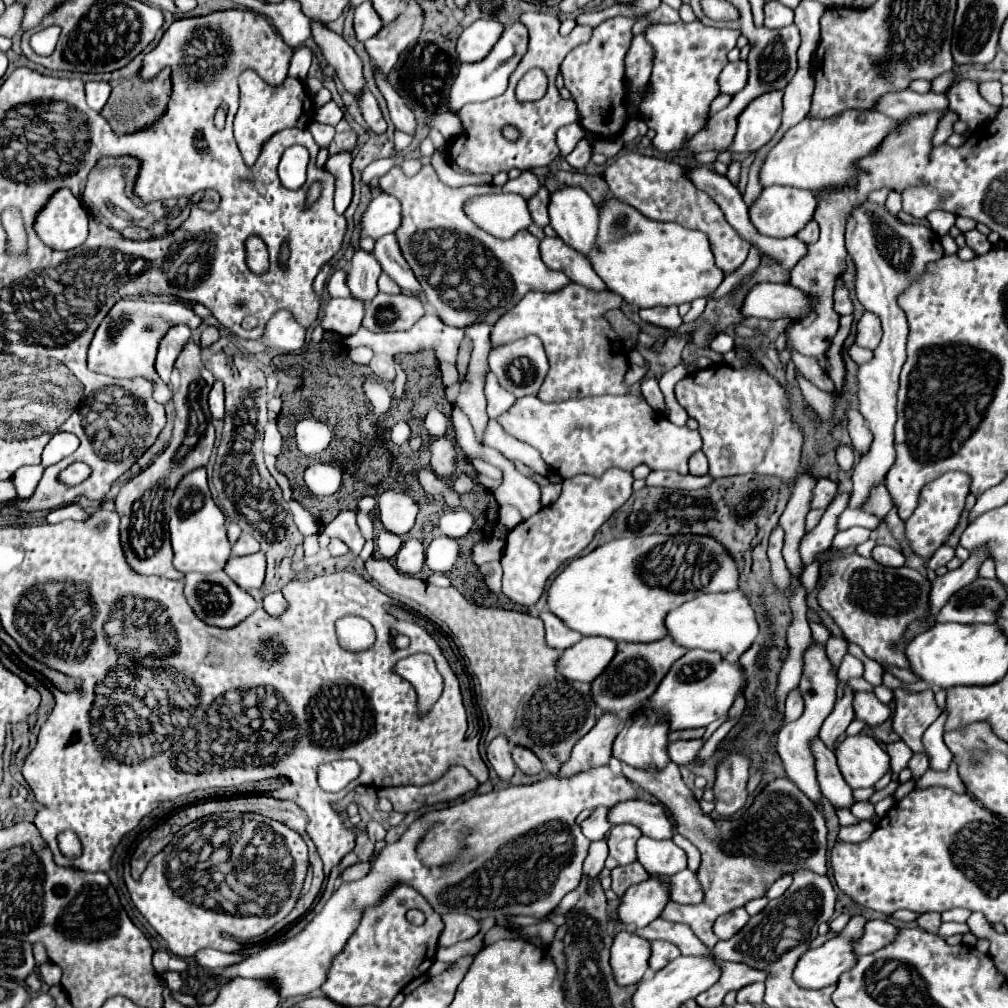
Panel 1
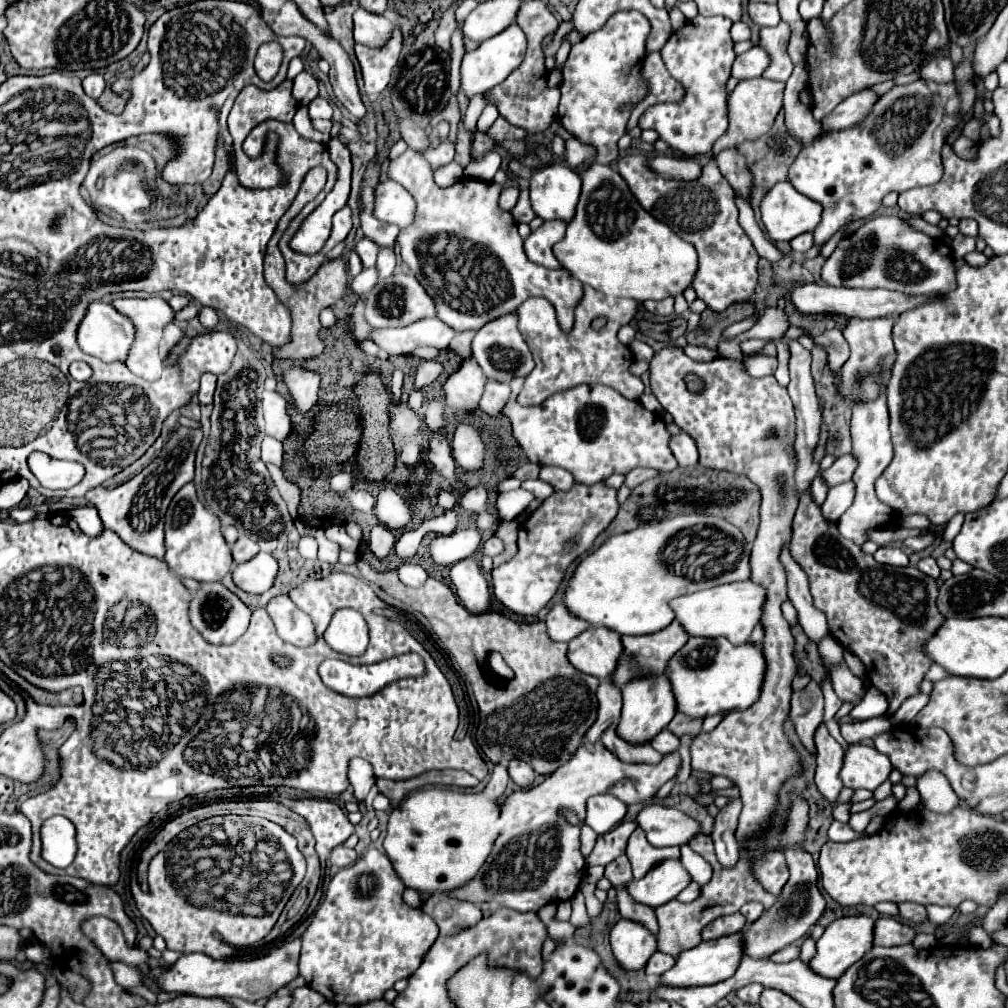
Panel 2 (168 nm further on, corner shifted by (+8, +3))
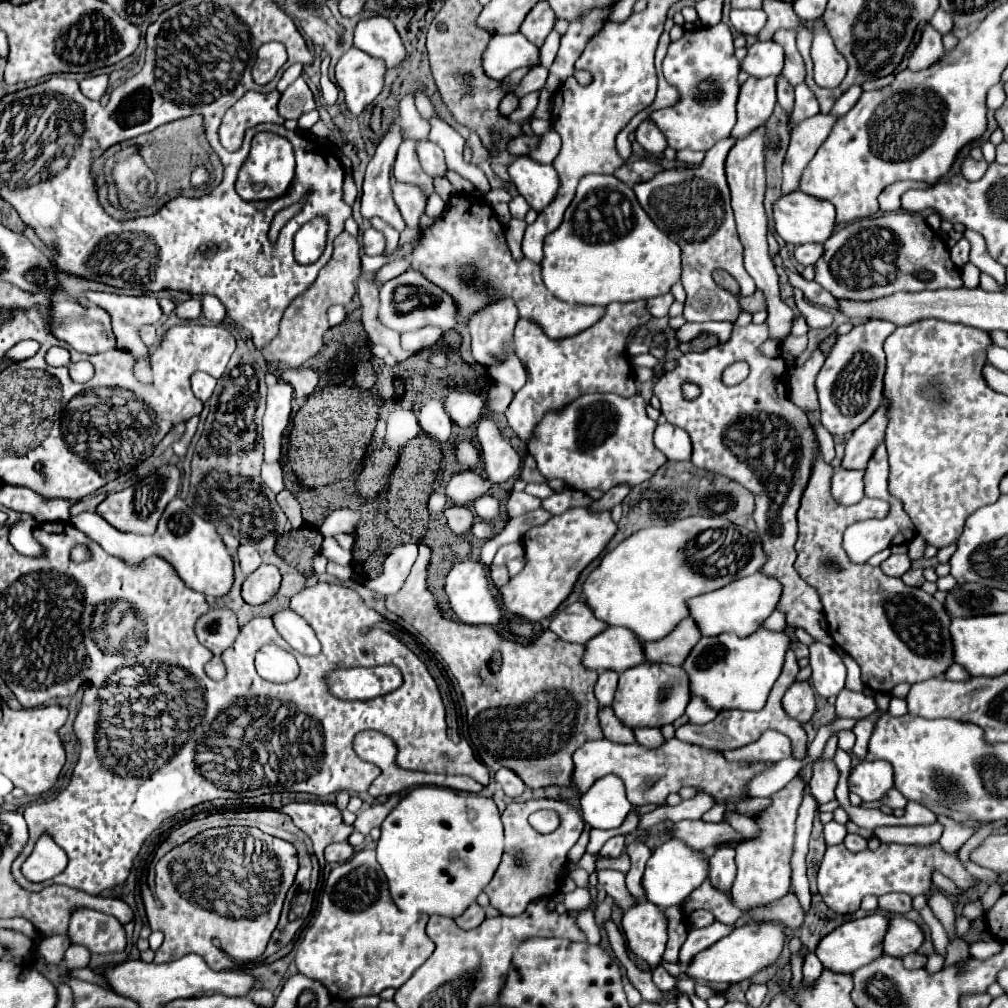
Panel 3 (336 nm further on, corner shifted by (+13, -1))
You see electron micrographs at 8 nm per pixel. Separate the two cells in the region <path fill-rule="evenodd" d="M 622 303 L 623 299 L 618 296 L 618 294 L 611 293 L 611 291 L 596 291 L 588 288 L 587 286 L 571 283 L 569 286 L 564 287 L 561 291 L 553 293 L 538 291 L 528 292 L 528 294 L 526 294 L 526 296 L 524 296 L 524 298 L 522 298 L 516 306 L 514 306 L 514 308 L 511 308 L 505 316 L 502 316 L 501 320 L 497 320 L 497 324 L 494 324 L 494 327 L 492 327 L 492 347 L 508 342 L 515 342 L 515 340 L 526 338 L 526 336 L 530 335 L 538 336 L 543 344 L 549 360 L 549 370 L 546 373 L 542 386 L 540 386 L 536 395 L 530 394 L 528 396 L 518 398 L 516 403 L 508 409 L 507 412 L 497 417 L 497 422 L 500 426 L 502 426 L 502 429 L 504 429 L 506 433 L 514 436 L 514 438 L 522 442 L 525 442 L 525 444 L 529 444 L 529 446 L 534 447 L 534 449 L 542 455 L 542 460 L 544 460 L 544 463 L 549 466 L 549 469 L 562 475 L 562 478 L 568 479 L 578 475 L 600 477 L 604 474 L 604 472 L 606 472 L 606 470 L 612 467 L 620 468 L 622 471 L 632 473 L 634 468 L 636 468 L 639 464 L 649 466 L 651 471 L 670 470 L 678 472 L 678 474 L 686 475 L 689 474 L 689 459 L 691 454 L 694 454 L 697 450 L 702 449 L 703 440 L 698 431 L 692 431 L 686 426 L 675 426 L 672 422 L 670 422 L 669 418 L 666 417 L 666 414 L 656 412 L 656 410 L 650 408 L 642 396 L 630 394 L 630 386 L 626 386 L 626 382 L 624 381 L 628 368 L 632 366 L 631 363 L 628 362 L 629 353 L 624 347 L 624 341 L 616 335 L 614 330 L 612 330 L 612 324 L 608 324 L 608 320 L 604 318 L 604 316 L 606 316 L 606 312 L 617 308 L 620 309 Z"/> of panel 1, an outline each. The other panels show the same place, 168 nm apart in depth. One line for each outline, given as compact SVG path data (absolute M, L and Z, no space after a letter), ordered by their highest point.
M571 283L561 291L531 291L511 308L491 331L492 347L535 335L540 338L549 360L549 370L536 396L542 402L559 402L596 395L630 393L624 377L631 365L624 341L604 318L606 312L620 309L623 299L611 291L596 291Z
M630 393L596 395L551 403L542 402L536 395L530 394L518 398L507 412L497 417L497 422L506 433L534 447L542 455L542 460L549 469L565 479L578 475L600 477L612 467L632 473L639 464L649 466L651 471L670 470L686 475L689 474L691 454L702 449L703 446L698 431L692 431L686 426L675 426L666 414L650 408L642 396Z

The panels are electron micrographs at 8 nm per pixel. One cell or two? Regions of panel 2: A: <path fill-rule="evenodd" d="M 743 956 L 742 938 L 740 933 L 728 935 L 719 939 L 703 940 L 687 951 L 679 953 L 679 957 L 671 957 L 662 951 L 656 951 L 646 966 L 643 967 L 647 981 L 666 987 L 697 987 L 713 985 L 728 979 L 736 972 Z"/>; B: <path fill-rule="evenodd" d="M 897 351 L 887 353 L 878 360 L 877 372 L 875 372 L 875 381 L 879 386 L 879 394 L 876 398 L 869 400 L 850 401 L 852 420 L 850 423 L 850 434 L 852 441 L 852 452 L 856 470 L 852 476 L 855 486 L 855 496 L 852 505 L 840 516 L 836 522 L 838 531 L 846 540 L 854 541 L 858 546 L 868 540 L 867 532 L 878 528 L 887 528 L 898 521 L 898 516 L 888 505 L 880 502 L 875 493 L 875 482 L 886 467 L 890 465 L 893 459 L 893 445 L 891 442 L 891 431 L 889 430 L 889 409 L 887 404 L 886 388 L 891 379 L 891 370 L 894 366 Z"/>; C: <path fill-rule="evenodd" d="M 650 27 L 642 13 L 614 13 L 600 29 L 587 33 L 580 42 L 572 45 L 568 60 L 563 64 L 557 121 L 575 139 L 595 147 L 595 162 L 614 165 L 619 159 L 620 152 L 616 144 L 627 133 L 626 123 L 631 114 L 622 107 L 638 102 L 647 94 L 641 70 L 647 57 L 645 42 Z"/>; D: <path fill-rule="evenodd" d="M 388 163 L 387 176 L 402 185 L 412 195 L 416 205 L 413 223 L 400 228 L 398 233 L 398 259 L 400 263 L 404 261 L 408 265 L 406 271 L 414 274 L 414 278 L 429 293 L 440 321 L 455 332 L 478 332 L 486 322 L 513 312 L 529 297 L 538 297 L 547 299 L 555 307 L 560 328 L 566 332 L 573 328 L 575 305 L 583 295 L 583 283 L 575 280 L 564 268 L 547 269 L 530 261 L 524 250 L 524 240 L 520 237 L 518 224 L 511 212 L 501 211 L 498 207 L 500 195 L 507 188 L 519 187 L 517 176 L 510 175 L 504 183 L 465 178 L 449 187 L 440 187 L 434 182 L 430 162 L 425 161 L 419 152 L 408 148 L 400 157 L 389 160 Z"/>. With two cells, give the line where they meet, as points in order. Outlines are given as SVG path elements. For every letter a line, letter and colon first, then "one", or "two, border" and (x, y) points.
A: two, border (675, 958), (674, 962), (655, 983)
B: one
C: one
D: one

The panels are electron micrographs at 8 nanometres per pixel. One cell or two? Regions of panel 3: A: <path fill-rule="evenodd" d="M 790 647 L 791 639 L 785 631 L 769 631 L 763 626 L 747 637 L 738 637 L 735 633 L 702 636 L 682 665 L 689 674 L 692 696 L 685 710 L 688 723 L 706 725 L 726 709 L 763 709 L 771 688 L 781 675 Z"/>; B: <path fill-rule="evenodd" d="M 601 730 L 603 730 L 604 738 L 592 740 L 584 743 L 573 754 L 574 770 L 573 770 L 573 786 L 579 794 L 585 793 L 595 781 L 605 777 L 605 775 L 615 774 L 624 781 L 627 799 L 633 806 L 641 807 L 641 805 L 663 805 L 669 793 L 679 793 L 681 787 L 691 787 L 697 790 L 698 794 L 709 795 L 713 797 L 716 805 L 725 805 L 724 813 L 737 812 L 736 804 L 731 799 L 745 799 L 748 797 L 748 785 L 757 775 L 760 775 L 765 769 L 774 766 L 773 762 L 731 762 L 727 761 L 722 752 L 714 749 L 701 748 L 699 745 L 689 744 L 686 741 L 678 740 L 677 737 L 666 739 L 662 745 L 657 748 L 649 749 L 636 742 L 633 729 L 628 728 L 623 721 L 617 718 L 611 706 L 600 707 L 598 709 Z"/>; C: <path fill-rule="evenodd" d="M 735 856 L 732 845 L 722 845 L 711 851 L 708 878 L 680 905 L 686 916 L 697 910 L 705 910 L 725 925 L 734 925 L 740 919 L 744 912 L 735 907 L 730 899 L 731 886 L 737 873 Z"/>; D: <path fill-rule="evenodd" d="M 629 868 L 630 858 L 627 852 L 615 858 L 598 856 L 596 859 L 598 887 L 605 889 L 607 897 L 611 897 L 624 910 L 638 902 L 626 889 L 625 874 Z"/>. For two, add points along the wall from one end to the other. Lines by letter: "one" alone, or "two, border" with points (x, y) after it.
A: two, border (692, 696), (700, 696), (718, 711)
B: two, border (604, 738), (618, 743), (635, 742)
C: two, border (708, 877), (710, 884), (714, 888), (729, 896)
D: two, border (596, 869), (612, 868), (620, 870), (624, 874)

